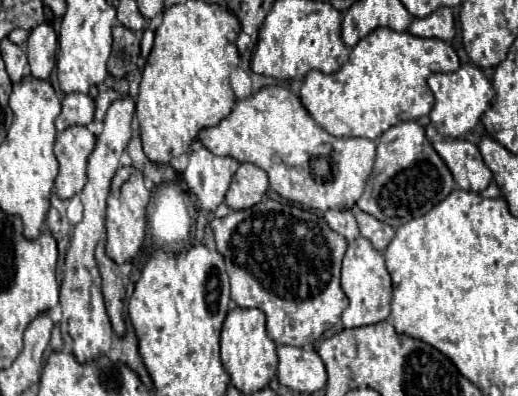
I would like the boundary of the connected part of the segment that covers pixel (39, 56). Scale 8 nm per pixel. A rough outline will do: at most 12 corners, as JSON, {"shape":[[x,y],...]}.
{"shape":[[37,25],[27,39],[31,75],[47,81],[55,67],[53,25]]}

